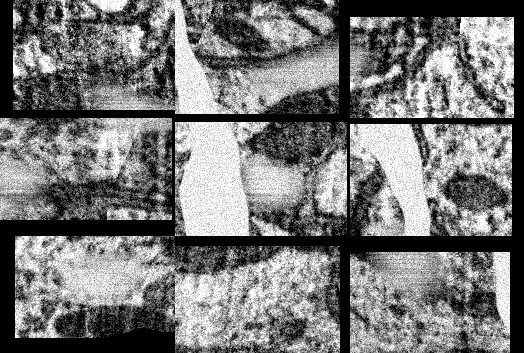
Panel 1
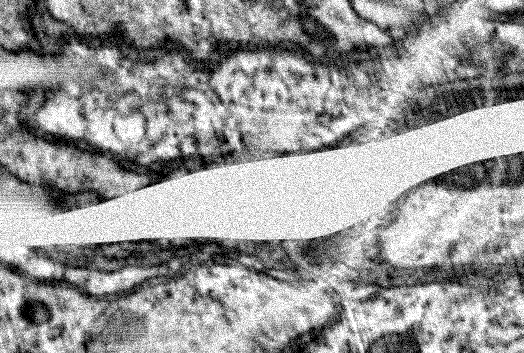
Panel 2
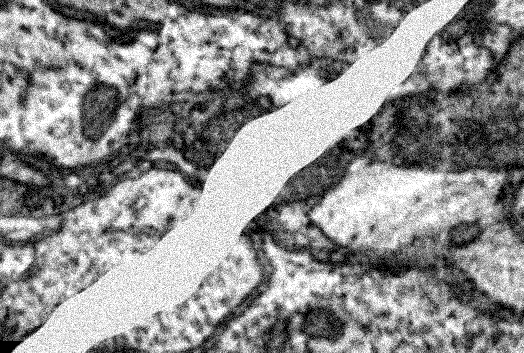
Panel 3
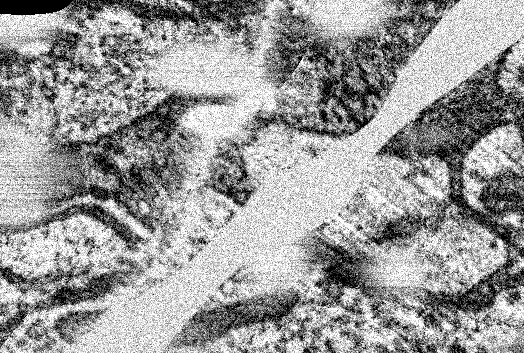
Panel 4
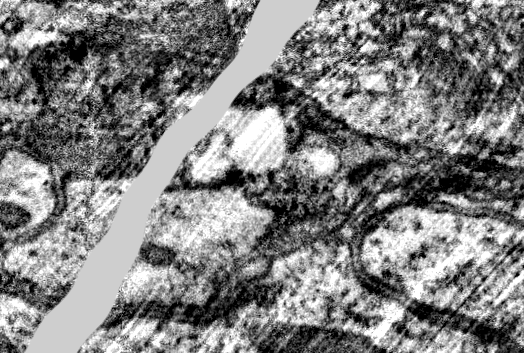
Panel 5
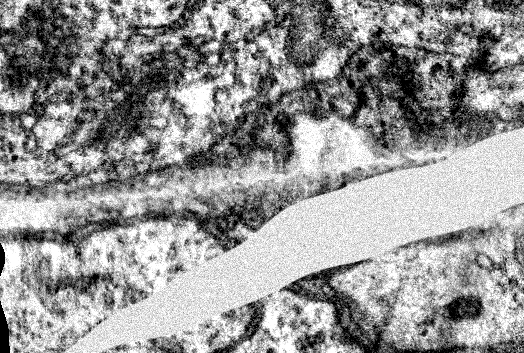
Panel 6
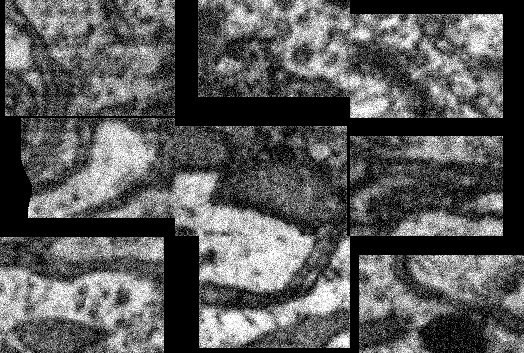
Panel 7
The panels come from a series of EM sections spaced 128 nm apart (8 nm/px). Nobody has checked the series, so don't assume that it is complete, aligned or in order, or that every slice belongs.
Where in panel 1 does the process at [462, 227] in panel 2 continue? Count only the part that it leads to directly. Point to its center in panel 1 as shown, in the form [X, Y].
[280, 303]

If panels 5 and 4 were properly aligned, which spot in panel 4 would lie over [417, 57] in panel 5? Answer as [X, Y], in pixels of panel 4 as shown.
[53, 60]

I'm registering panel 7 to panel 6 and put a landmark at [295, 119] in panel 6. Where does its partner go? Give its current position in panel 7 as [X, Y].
[300, 87]

